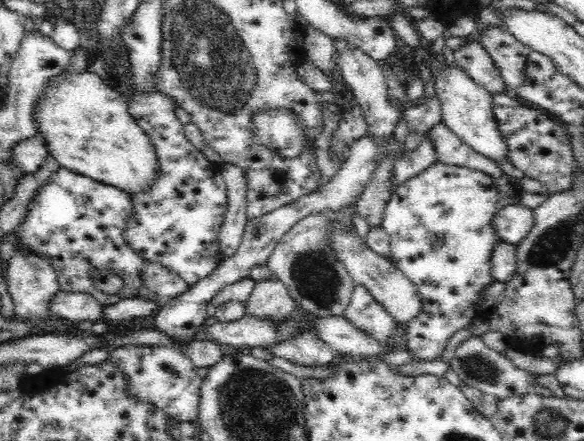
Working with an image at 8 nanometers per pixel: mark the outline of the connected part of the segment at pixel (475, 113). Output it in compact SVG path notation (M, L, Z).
M452 63L450 67L443 69L436 79L435 93L441 100L442 120L463 143L498 166L499 163L509 161L509 148L495 119L492 95L489 91L463 74Z

